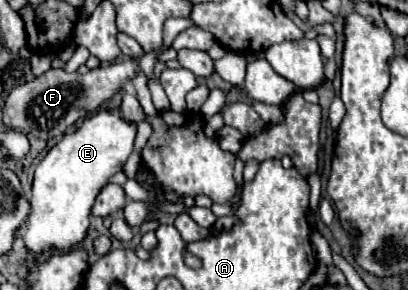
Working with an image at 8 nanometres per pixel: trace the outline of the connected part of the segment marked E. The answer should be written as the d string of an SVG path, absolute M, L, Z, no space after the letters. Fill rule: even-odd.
M100 109L88 115L82 125L56 143L38 163L32 183L32 201L26 221L18 227L16 239L34 255L72 251L84 241L90 227L90 211L100 189L108 179L122 171L122 165L134 151L136 125L124 123L118 109Z

